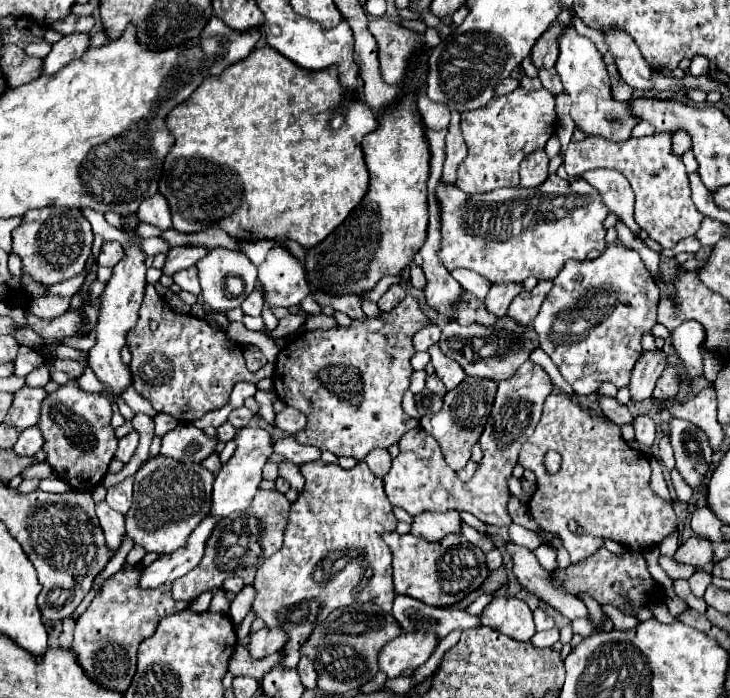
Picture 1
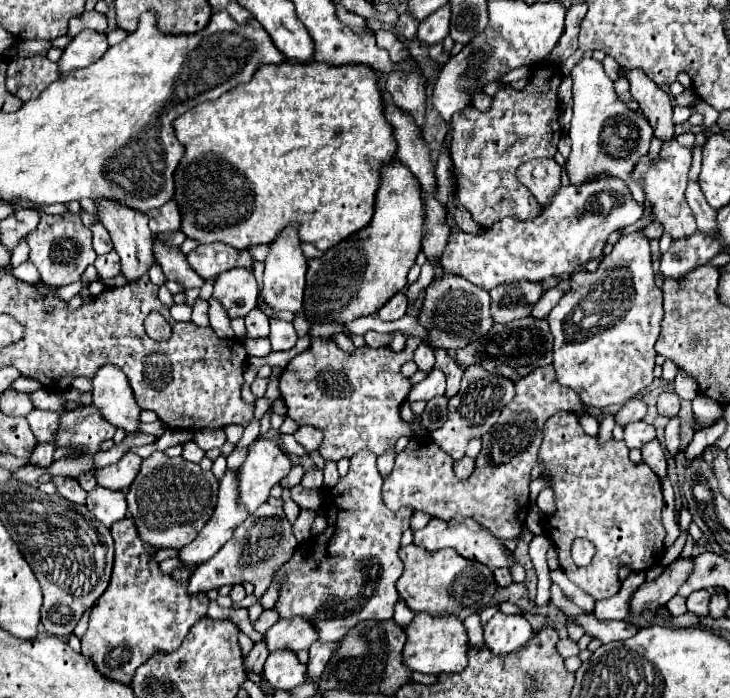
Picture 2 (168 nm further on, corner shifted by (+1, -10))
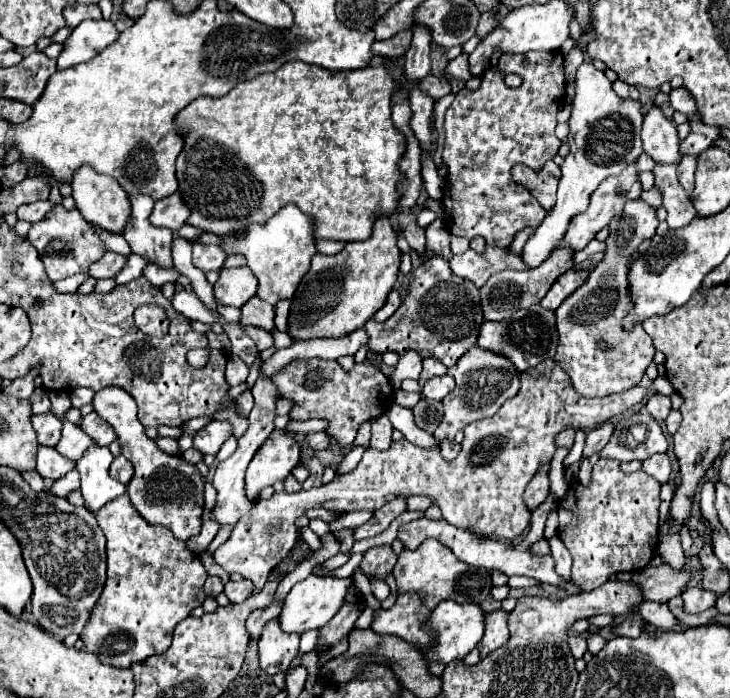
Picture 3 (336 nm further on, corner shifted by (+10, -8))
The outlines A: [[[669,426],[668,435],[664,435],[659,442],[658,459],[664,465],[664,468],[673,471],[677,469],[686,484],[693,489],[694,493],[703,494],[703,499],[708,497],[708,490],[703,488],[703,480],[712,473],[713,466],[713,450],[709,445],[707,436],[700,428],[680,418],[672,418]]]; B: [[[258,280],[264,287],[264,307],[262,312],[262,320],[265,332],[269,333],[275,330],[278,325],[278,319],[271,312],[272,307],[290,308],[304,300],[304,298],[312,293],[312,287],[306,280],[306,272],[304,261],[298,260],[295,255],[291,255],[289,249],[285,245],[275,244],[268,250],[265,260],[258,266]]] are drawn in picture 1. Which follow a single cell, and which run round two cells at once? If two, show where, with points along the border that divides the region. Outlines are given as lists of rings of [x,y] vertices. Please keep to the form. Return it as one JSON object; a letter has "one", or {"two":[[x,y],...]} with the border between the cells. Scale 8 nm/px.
{"A":{"two":[[668,434],[673,451],[675,468]]},"B":"one"}

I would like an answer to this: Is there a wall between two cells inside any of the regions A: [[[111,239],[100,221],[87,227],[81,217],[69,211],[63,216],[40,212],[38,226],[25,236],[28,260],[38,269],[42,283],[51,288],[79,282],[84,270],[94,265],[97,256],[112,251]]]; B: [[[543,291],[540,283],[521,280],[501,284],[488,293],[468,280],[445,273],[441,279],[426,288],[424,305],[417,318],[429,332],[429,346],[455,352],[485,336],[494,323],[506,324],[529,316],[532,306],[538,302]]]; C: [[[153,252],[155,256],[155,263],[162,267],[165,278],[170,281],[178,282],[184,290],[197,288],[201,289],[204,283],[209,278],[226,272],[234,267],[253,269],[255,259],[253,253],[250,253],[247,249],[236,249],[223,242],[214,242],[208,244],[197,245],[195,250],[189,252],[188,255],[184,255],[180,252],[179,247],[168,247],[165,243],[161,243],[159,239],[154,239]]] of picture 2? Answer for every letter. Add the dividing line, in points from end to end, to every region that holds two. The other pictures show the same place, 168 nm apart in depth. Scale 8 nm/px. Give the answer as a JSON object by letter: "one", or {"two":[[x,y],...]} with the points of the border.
{"A":{"two":[[89,227],[92,235],[91,246],[97,255]]},"B":{"two":[[489,293],[490,304],[488,310],[495,322]]},"C":{"two":[[185,255],[184,259],[188,266],[204,281]]}}

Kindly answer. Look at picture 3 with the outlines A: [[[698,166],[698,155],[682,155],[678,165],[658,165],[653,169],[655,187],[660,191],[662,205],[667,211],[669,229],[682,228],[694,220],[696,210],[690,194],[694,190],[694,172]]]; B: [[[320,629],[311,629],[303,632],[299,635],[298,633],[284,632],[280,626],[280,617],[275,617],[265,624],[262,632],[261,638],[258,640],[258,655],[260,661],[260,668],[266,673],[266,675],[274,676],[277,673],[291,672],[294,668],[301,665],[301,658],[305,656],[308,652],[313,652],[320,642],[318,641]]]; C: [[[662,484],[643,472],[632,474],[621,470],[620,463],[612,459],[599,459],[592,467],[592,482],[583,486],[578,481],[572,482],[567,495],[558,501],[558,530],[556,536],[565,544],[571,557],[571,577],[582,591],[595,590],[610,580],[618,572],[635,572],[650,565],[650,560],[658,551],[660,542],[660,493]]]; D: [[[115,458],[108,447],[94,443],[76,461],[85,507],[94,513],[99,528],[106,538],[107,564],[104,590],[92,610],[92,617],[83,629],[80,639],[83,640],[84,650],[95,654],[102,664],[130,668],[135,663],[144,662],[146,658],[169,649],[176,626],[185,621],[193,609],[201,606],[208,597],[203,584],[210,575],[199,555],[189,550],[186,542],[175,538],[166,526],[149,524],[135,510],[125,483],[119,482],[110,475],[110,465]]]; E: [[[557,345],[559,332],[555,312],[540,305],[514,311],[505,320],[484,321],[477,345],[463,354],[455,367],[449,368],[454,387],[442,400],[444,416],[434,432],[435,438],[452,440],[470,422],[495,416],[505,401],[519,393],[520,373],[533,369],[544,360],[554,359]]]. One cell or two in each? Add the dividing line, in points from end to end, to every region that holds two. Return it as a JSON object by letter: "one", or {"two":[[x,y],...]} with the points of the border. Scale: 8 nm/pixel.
{"A":{"two":[[677,165],[676,176],[678,182],[689,195]]},"B":{"two":[[300,635],[297,651],[286,671]]},"C":"one","D":{"two":[[126,492],[107,501],[93,512]]},"E":{"two":[[476,345],[504,354],[510,359],[519,373]]}}

